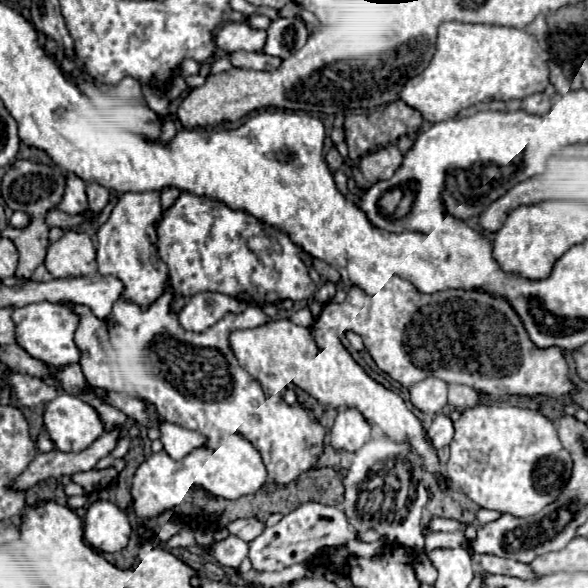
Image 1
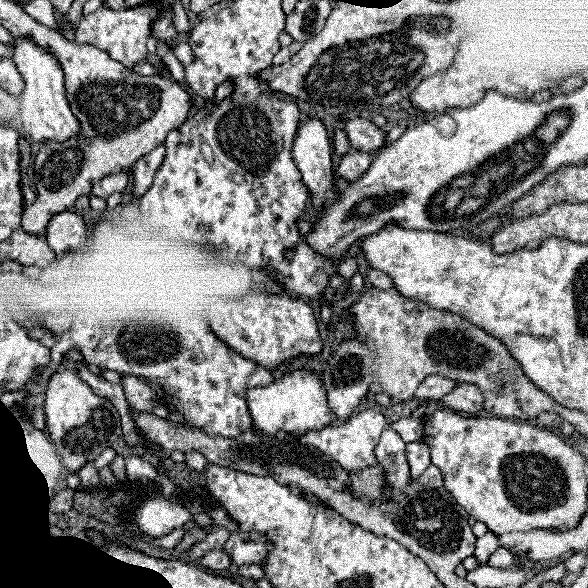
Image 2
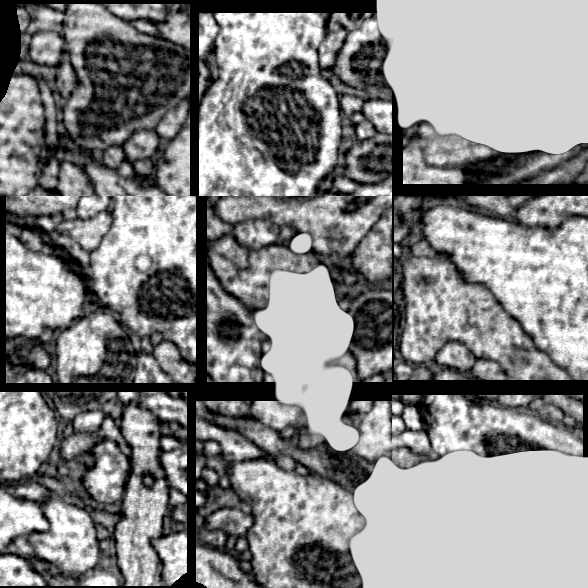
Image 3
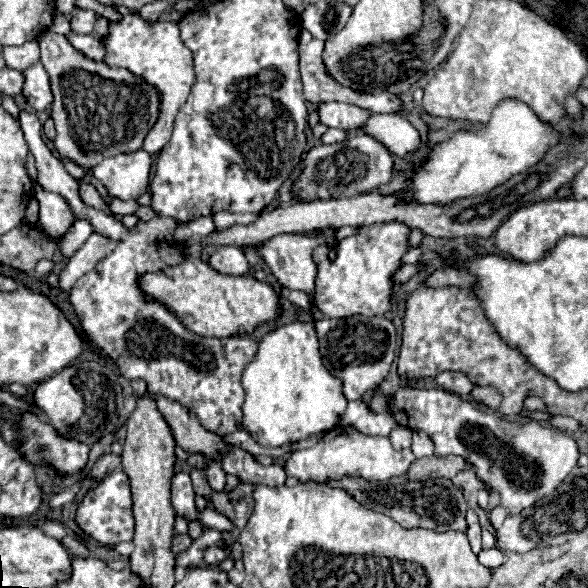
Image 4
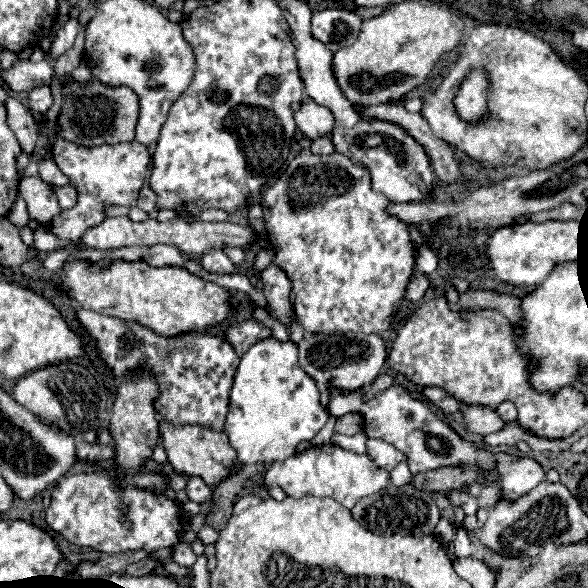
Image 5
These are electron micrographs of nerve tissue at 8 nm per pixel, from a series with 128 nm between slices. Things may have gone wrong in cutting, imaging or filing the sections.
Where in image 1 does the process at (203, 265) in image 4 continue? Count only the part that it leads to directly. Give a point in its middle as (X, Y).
(283, 358)

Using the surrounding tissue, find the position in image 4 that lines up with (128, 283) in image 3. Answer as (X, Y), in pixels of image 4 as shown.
(107, 329)

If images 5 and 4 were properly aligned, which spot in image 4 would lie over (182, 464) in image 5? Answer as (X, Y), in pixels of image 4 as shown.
(205, 456)

